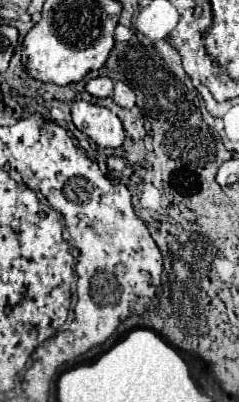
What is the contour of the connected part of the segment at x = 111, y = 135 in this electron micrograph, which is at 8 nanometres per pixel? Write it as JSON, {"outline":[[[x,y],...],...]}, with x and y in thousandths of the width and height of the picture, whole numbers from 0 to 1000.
{"outline":[[[318,249],[301,259],[301,303],[335,328],[368,333],[410,363],[502,368],[519,353],[510,303],[452,269]]]}

